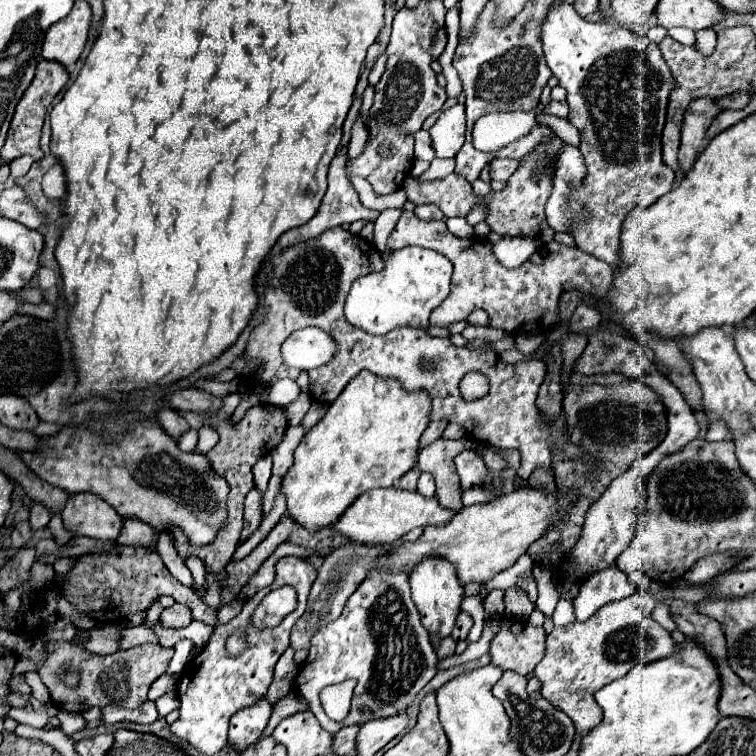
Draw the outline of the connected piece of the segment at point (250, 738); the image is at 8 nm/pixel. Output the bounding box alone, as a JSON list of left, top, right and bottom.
[228,698,272,754]

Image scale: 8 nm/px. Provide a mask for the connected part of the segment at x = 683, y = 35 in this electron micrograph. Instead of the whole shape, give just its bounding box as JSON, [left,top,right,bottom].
[668,28,694,46]

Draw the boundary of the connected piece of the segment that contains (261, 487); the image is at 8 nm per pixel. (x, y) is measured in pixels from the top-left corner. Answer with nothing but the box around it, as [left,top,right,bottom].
[252,454,272,495]

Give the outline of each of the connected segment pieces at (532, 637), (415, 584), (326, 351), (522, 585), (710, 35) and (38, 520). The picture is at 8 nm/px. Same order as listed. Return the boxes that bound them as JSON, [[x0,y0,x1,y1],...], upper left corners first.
[[490,618,544,676],[410,558,464,638],[282,326,338,370],[516,578,538,602],[696,28,716,54],[29,504,52,532]]

